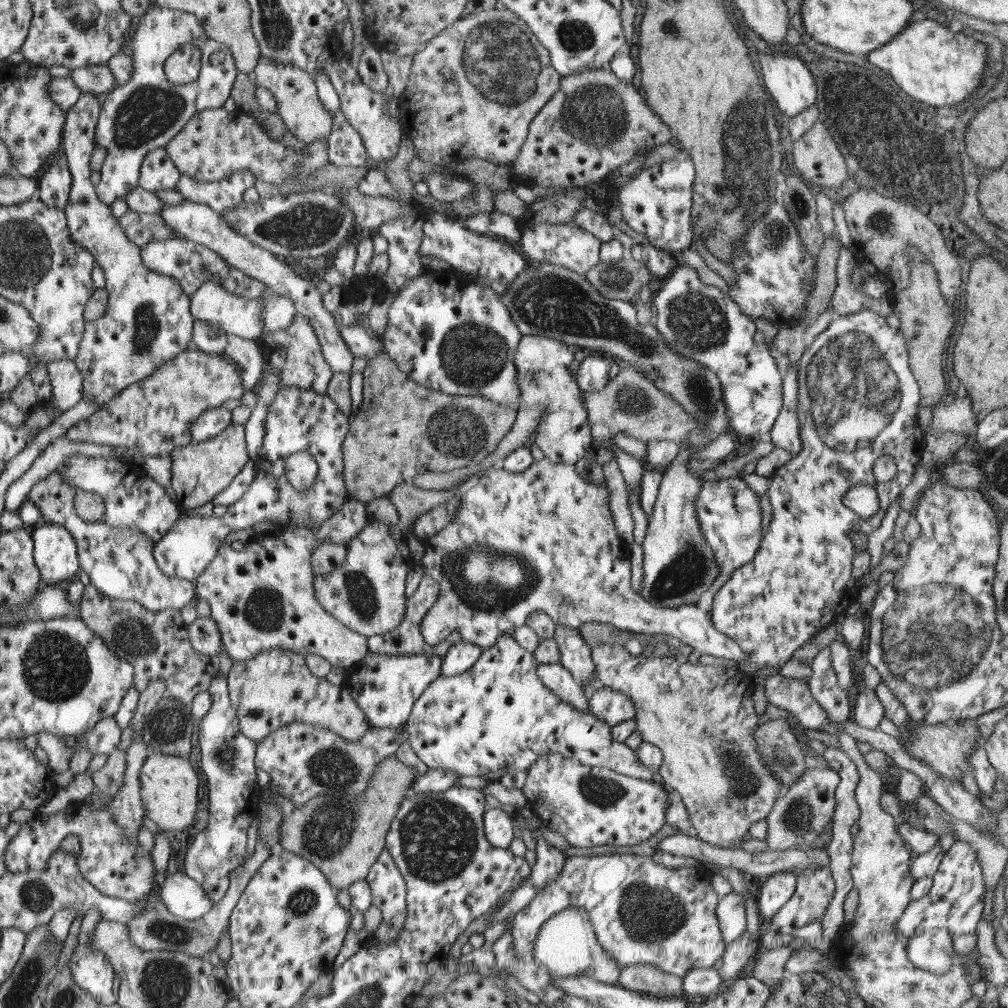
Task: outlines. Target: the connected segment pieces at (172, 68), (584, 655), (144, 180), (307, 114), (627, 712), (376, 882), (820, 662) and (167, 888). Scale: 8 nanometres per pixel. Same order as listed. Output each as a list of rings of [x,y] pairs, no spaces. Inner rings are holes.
[[[190,40],[188,43],[184,43],[184,46],[178,47],[178,50],[172,53],[171,58],[166,60],[164,72],[174,85],[190,84],[199,78],[202,67],[201,59],[201,52]]]
[[[557,624],[553,639],[559,646],[560,663],[570,671],[574,680],[580,684],[590,683],[590,677],[594,677],[595,661],[592,660],[591,649],[580,630]]]
[[[163,147],[151,151],[144,158],[137,186],[153,193],[162,189],[174,189],[180,177],[180,171],[174,166],[174,162]]]
[[[262,58],[254,68],[258,87],[266,88],[278,104],[278,114],[282,117],[289,132],[304,142],[305,145],[316,142],[316,140],[328,140],[334,122],[333,115],[328,108],[319,100],[318,86],[315,85],[314,77],[298,66],[282,64],[278,60]]]
[[[599,686],[590,696],[589,712],[612,727],[635,719],[635,707],[626,694],[616,692],[610,687]]]
[[[387,850],[376,859],[366,880],[372,890],[372,904],[380,909],[383,922],[393,930],[403,931],[408,917],[406,883]]]
[[[825,647],[814,657],[812,674],[808,686],[814,700],[824,708],[834,723],[842,725],[850,715],[847,690],[839,686],[836,672],[832,668],[830,649]]]
[[[184,872],[162,879],[159,887],[162,903],[183,920],[197,920],[214,905],[202,886]]]

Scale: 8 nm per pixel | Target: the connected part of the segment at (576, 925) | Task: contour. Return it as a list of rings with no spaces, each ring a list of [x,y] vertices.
[[[568,908],[549,919],[539,932],[535,942],[534,960],[549,969],[552,978],[586,976],[598,984],[605,983],[617,986],[622,974],[620,966],[601,948],[589,915],[584,909]]]

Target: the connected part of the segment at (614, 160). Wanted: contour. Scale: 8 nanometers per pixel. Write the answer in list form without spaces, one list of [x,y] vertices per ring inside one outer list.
[[[609,65],[572,72],[562,78],[562,87],[532,119],[523,150],[508,165],[520,185],[591,188],[638,151],[670,142],[668,124],[654,111],[632,83],[620,80]]]

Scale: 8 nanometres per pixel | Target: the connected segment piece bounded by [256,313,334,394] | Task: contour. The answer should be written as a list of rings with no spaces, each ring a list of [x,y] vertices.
[[[297,313],[288,328],[270,331],[256,340],[260,344],[262,356],[264,356],[264,365],[262,365],[259,380],[266,376],[266,370],[274,370],[274,372],[278,372],[278,378],[280,378],[280,383],[278,383],[280,389],[294,386],[312,390],[316,394],[327,394],[328,384],[334,372],[324,359],[314,326],[308,322],[308,318],[304,314]]]

